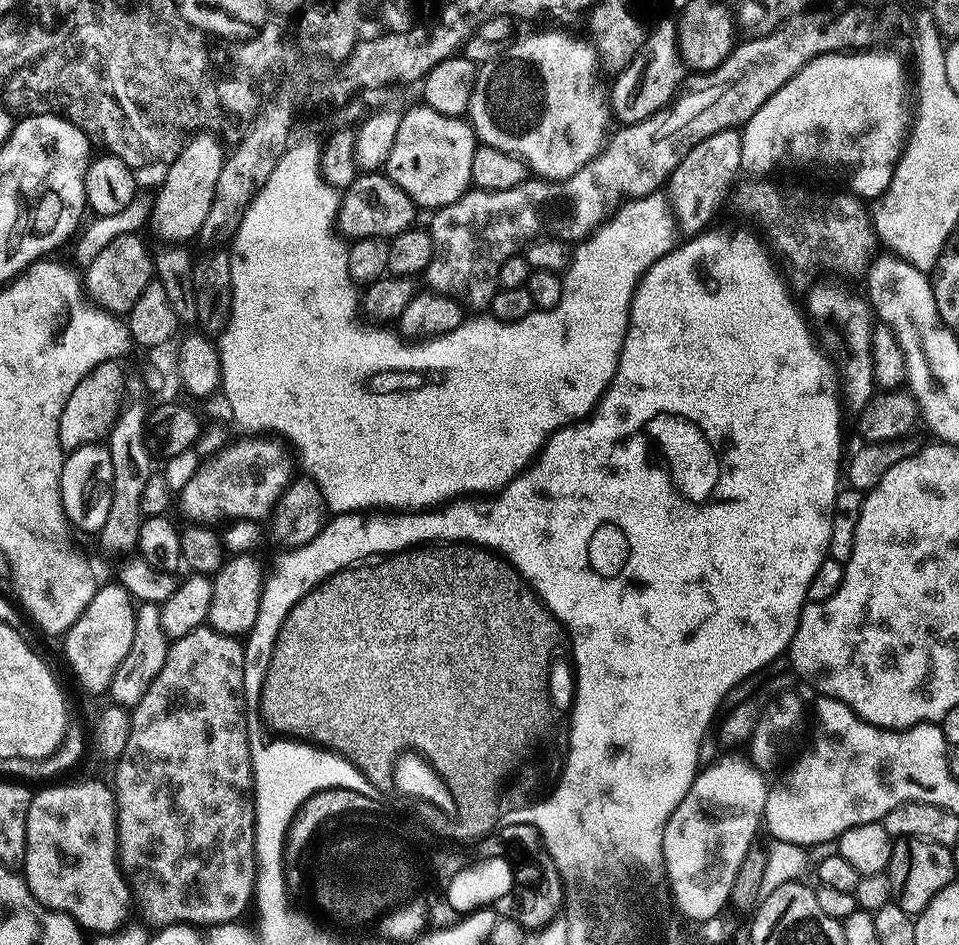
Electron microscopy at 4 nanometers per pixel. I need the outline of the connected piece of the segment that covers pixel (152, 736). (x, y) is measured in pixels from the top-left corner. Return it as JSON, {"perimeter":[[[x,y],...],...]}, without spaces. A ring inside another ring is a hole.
{"perimeter":[[[210,627],[195,628],[182,638],[171,641],[166,654],[166,662],[162,670],[158,670],[158,678],[150,682],[150,690],[142,694],[142,702],[131,709],[132,725],[130,726],[130,742],[126,742],[126,750],[122,750],[120,759],[115,761],[116,784],[116,851],[120,861],[120,870],[128,884],[131,903],[140,911],[139,919],[145,925],[157,929],[170,924],[190,924],[193,926],[228,926],[244,911],[249,911],[254,900],[256,888],[256,815],[252,801],[252,755],[248,745],[248,712],[244,709],[246,697],[242,686],[242,662],[244,661],[243,643],[235,636],[227,636]]]}

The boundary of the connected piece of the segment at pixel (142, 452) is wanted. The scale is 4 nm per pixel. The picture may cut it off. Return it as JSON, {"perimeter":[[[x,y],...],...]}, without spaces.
{"perimeter":[[[125,407],[106,437],[106,447],[110,454],[110,462],[114,466],[114,478],[110,515],[106,517],[106,526],[102,526],[98,540],[108,552],[131,553],[138,542],[138,530],[145,517],[141,505],[142,490],[154,471],[152,460],[148,457],[150,444],[146,439],[146,412],[140,408]]]}

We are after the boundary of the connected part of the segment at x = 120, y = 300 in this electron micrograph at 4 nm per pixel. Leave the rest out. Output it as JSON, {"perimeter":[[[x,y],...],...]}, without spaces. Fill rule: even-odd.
{"perimeter":[[[136,234],[114,238],[108,246],[103,247],[102,252],[90,262],[88,267],[83,269],[82,288],[96,307],[113,314],[128,314],[142,294],[142,290],[145,290],[147,284],[154,280],[153,253],[148,253],[139,238],[140,236]]]}

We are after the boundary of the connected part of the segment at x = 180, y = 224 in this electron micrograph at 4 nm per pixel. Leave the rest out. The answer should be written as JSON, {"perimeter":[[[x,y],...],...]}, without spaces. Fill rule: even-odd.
{"perimeter":[[[198,134],[189,139],[184,145],[184,149],[174,158],[172,163],[167,165],[164,181],[160,184],[160,189],[154,192],[154,199],[151,201],[152,210],[150,213],[150,227],[152,232],[163,243],[168,246],[180,246],[186,241],[195,241],[200,235],[202,226],[206,222],[206,214],[210,214],[210,202],[214,202],[214,186],[218,186],[218,174],[223,168],[226,159],[225,145],[221,143],[215,135]]]}

